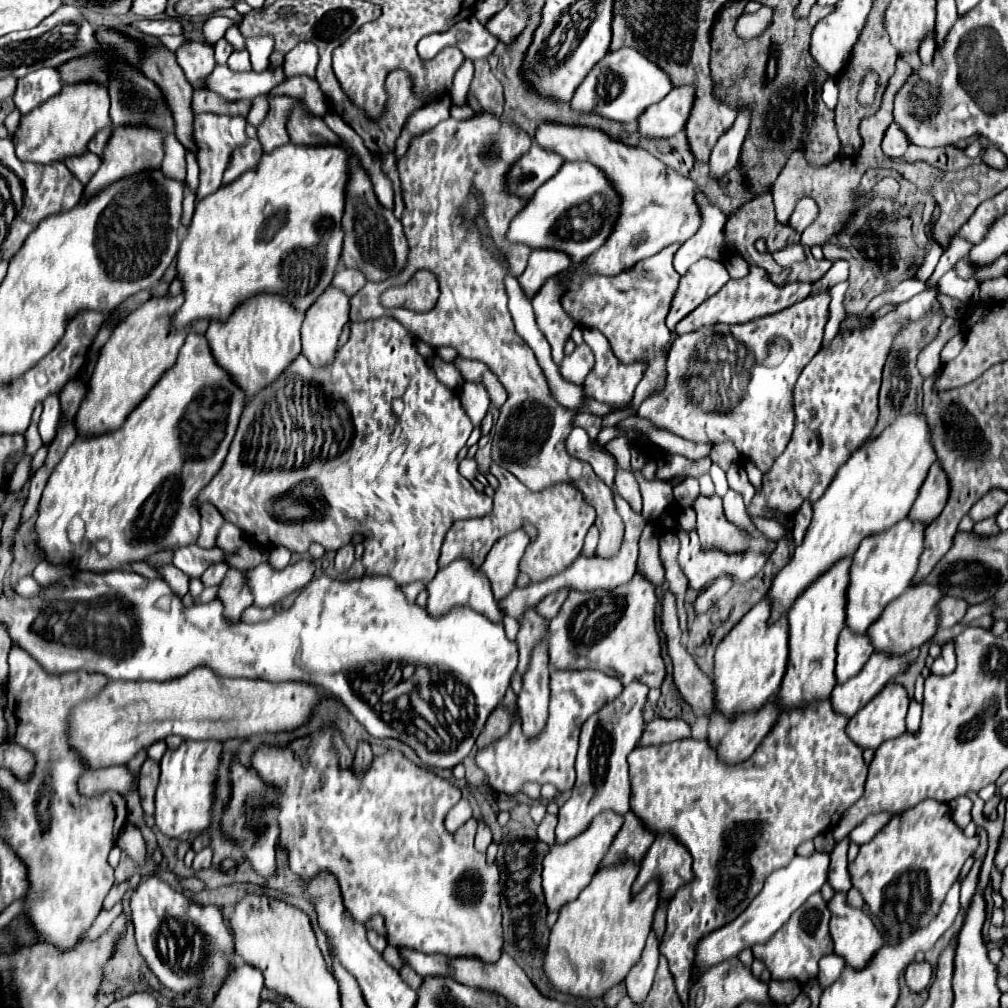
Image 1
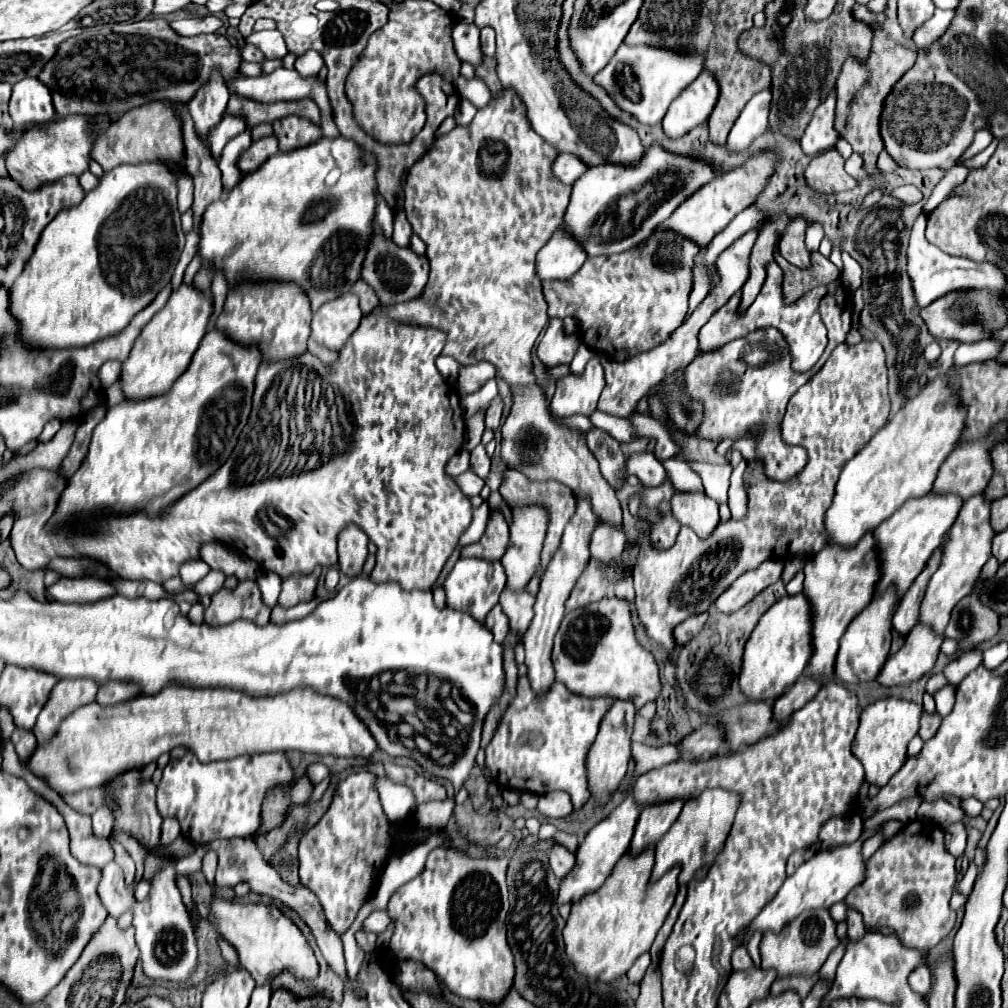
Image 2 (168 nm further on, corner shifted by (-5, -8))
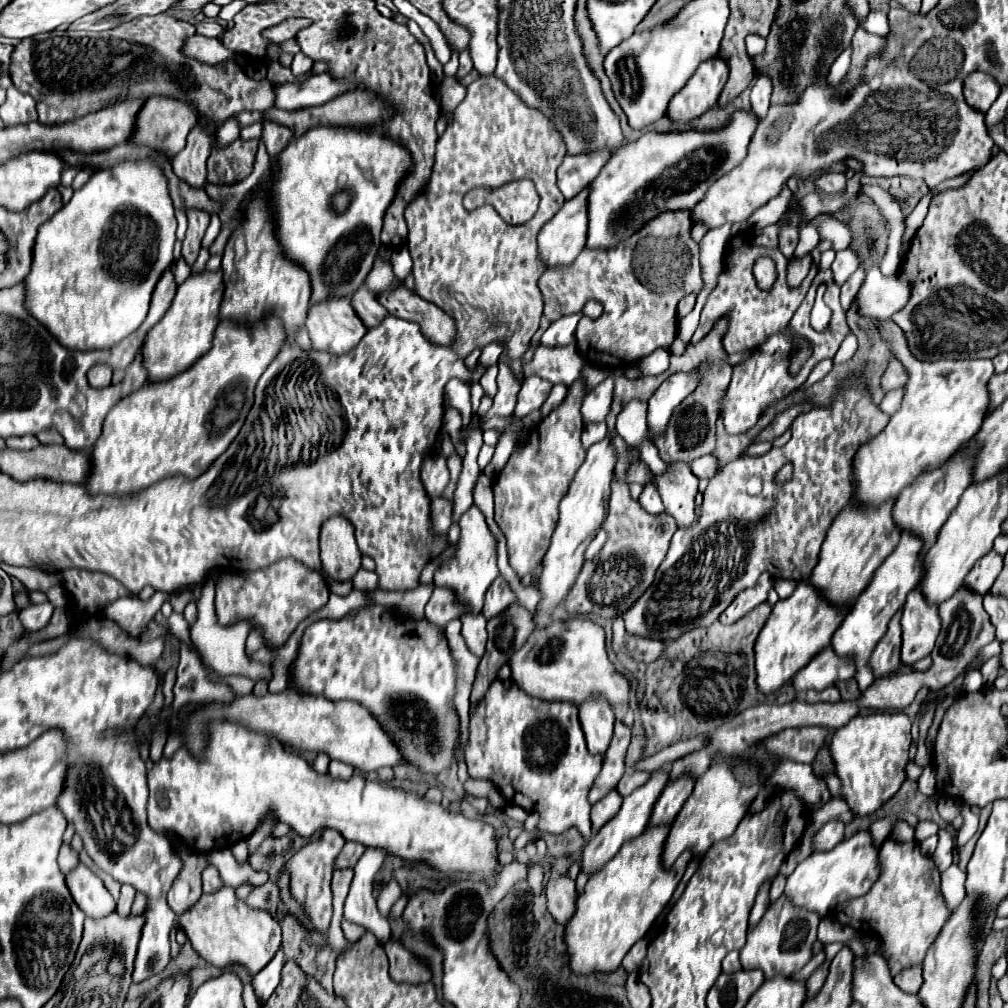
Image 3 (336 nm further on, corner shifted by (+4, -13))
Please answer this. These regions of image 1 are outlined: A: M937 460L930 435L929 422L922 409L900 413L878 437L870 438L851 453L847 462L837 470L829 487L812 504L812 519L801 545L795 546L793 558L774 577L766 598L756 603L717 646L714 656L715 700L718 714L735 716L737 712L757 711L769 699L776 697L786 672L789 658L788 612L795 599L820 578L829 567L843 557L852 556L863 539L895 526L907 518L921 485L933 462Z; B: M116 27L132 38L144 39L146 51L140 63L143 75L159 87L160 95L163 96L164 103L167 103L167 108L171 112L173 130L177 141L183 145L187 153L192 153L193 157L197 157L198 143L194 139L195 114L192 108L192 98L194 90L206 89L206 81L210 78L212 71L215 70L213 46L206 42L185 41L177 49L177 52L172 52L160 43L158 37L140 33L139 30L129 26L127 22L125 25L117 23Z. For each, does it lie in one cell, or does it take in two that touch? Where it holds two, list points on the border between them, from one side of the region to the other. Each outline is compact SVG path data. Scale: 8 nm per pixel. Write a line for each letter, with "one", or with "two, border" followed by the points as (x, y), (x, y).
A: two, border (766, 598), (771, 602), (771, 617), (773, 619), (782, 613), (786, 615)
B: two, border (174, 52), (177, 64), (189, 85), (194, 89)

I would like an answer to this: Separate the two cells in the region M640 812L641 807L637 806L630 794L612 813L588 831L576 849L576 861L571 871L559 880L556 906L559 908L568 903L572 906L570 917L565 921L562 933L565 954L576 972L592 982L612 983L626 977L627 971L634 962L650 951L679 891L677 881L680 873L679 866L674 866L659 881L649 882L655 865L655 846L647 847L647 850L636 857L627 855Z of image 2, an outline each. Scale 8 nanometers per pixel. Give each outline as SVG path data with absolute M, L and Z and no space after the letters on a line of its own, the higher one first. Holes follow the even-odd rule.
M630 794L612 813L609 813L605 819L601 819L596 826L588 831L576 849L576 861L571 871L568 871L562 880L559 880L558 896L555 901L558 908L568 903L570 905L578 903L585 895L604 885L606 879L612 874L616 862L627 854L640 812L641 807L637 806L632 794Z
M655 846L636 857L623 855L602 887L573 903L562 933L565 954L574 969L592 982L612 983L626 977L634 962L650 951L658 931L674 905L680 867L674 866L659 881L650 883Z

